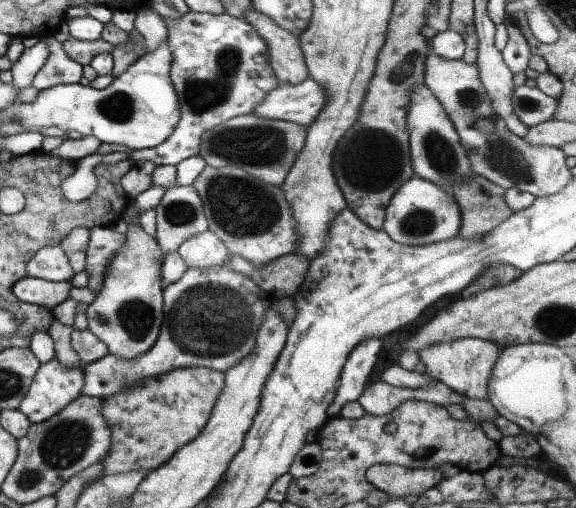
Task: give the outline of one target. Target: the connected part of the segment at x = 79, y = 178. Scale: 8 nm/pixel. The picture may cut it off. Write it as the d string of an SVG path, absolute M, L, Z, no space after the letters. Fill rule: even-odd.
M125 152L89 155L83 166L77 167L75 172L62 181L60 188L63 197L70 202L80 202L82 199L87 199L89 194L95 193L97 190L97 179L94 175L95 166L100 163L117 163L125 159L128 159Z

